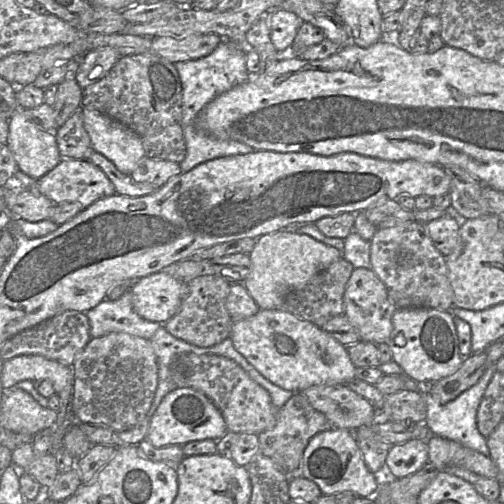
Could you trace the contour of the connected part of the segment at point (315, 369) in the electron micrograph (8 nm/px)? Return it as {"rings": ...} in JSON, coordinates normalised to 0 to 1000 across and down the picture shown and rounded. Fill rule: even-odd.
{"rings":[[[516,613],[506,625],[492,629],[484,635],[464,637],[462,649],[456,661],[454,671],[458,673],[464,690],[470,698],[474,698],[486,712],[532,756],[542,760],[544,764],[554,766],[563,774],[571,774],[583,780],[599,778],[601,774],[629,764],[667,764],[667,762],[688,762],[700,752],[704,752],[704,734],[706,728],[694,714],[688,688],[681,683],[673,681],[667,673],[657,669],[651,661],[637,655],[633,649],[623,643],[597,635],[591,629],[583,627],[575,619],[567,615],[530,615]]]}

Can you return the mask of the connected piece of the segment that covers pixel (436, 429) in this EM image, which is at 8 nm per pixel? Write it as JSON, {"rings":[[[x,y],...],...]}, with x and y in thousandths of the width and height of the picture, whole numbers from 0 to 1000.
{"rings":[[[974,724],[954,746],[944,762],[917,778],[901,794],[875,802],[851,778],[845,778],[839,766],[839,788],[847,804],[845,843],[855,855],[857,863],[875,865],[909,877],[911,881],[942,893],[962,905],[970,905],[970,891],[966,887],[964,869],[950,857],[946,849],[946,815],[956,794],[960,778],[984,734],[984,724]]]}

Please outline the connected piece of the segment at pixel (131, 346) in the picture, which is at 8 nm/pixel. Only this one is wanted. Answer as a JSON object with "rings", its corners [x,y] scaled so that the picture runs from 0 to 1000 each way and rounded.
{"rings":[[[252,661],[181,671],[149,708],[143,736],[139,815],[157,841],[236,857],[268,845],[298,813],[313,764],[313,722],[296,673]]]}

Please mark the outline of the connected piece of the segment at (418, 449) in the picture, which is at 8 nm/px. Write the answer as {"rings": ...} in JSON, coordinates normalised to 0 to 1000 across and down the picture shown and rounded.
{"rings":[[[839,873],[778,883],[766,907],[766,935],[794,950],[833,933],[849,917],[849,885]]]}

